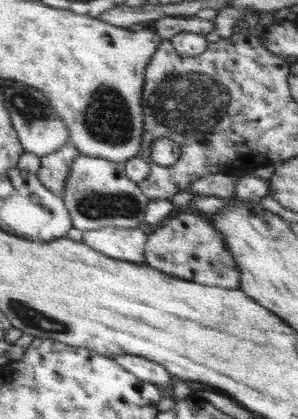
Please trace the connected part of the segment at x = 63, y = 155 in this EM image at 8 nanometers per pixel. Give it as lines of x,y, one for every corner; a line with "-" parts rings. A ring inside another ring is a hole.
70,141
57,152
41,157
41,165
36,174
51,192
63,197
72,173
72,164
80,154
80,150

